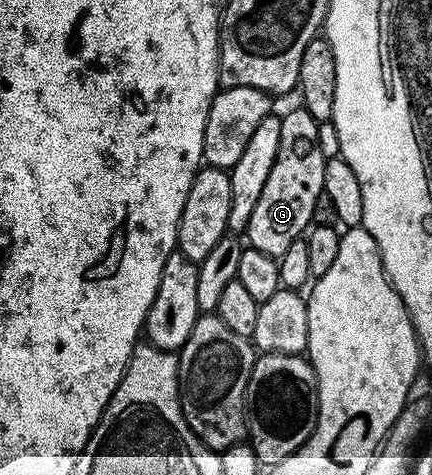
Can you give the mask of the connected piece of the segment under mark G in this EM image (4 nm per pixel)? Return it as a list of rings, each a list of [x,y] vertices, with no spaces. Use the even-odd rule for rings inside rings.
[[[294,106],[294,110],[280,115],[279,152],[275,156],[275,164],[271,164],[271,173],[267,175],[267,184],[263,184],[255,212],[251,212],[251,220],[243,231],[247,242],[249,237],[248,245],[252,249],[278,260],[296,238],[310,229],[317,201],[322,201],[325,192],[323,168],[326,157],[323,148],[319,148],[319,124],[304,106]]]

